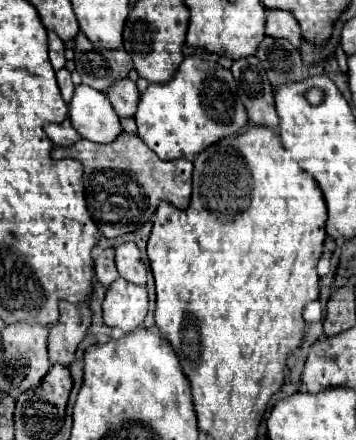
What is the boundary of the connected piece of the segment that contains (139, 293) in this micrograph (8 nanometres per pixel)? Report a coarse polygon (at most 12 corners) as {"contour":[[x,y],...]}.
{"contour":[[118,278],[102,302],[104,322],[124,334],[148,312],[146,288]]}

